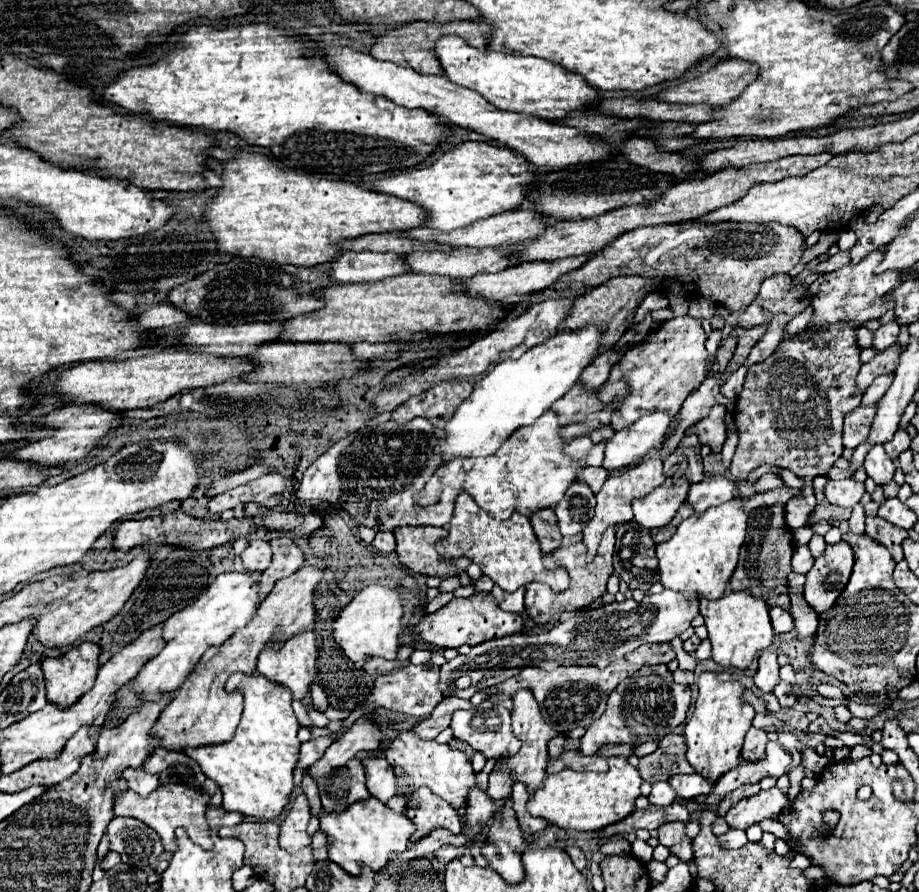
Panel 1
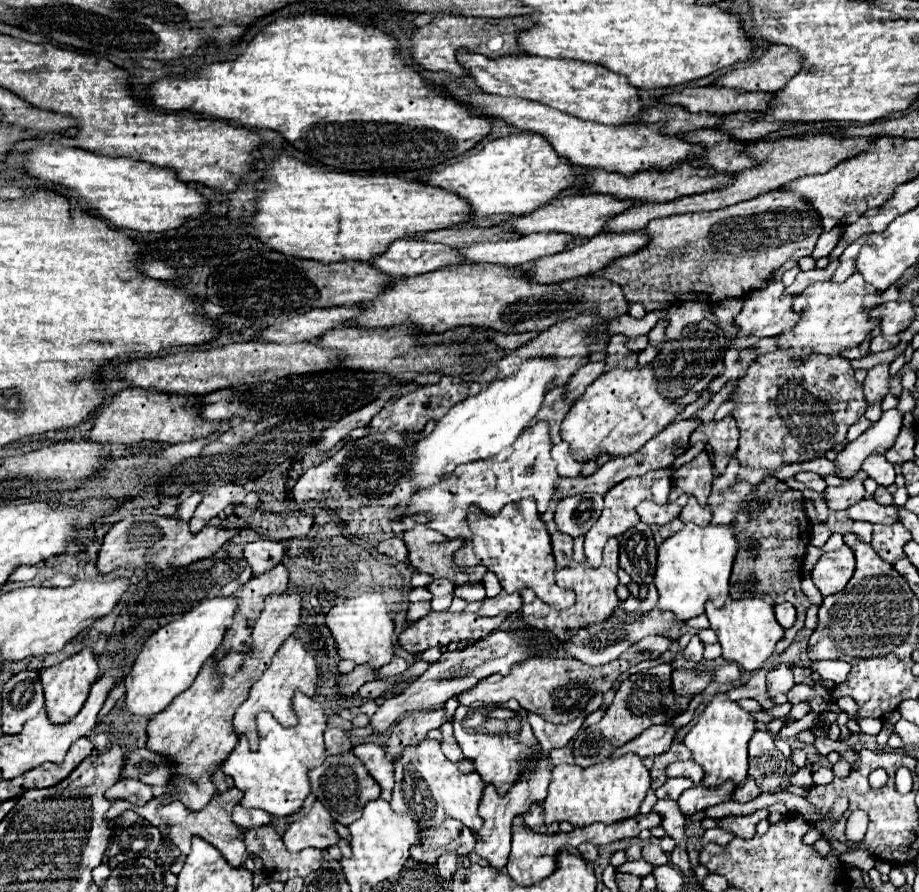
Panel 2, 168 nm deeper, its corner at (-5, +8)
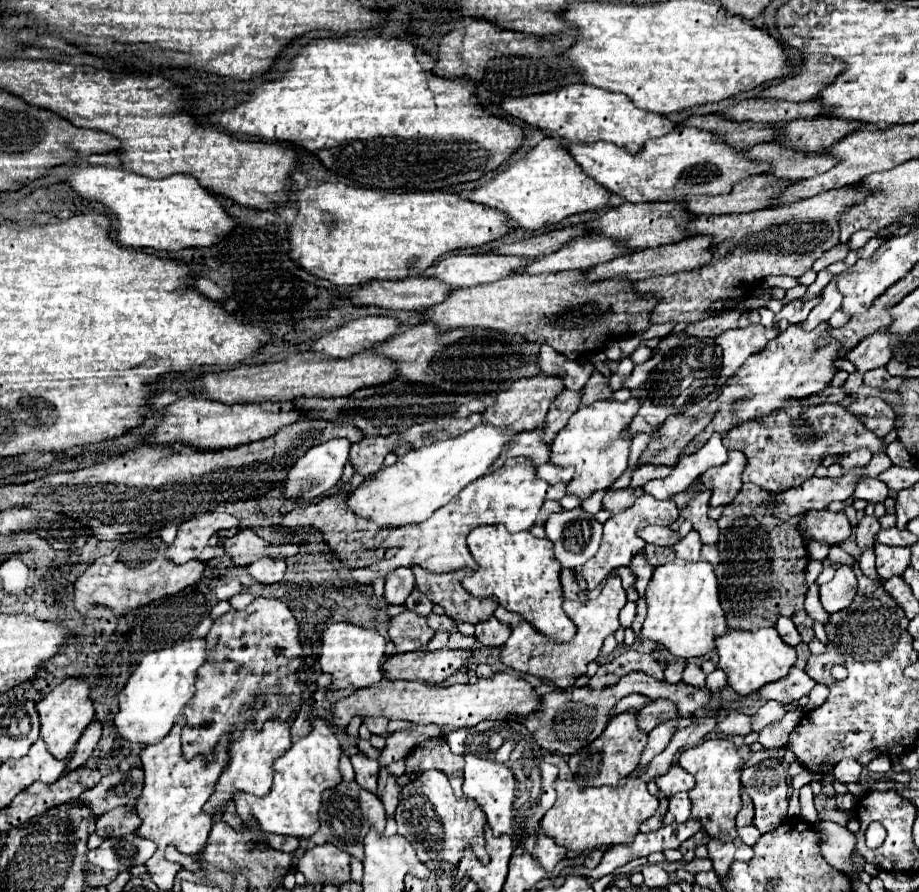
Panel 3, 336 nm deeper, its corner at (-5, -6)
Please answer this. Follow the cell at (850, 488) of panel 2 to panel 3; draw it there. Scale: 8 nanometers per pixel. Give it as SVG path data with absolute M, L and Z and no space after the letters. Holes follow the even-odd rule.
M810 510L804 514L802 522L802 536L806 540L824 540L826 544L834 546L844 542L852 534L852 526L844 512L830 512L830 510Z

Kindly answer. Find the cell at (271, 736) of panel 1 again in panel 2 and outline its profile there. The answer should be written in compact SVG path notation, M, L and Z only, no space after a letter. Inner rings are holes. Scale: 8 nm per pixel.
M300 692L294 696L294 710L298 714L298 726L294 728L282 728L268 712L258 714L256 724L260 732L260 750L252 752L248 740L242 736L234 752L220 764L220 770L232 776L236 788L244 792L240 802L244 808L260 808L272 816L292 816L302 808L310 794L308 772L328 758L324 746L328 716L320 702Z

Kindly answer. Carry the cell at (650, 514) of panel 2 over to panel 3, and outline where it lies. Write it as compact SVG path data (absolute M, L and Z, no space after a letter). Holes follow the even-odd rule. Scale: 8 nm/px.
M646 526L638 530L638 536L646 542L658 544L658 546L674 546L680 540L680 534L670 530L668 526Z

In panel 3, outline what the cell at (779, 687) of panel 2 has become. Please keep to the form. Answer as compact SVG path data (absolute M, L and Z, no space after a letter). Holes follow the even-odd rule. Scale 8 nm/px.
M768 700L768 702L766 702L762 708L758 708L758 712L752 716L752 730L758 732L758 730L762 730L764 726L782 720L784 714L786 714L784 704L776 702L776 700Z

